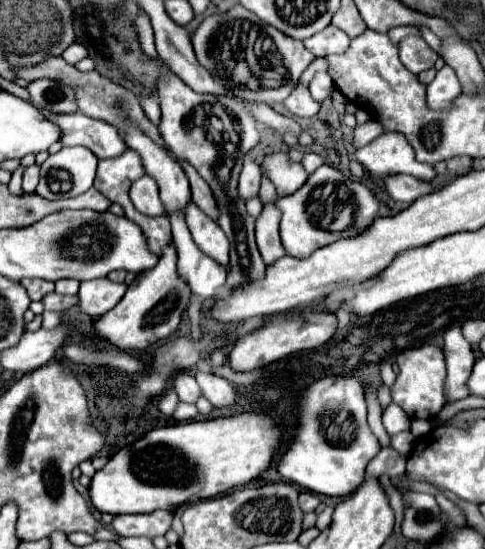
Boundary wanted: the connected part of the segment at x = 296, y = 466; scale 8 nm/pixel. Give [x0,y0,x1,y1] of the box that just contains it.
[276,377,380,497]

